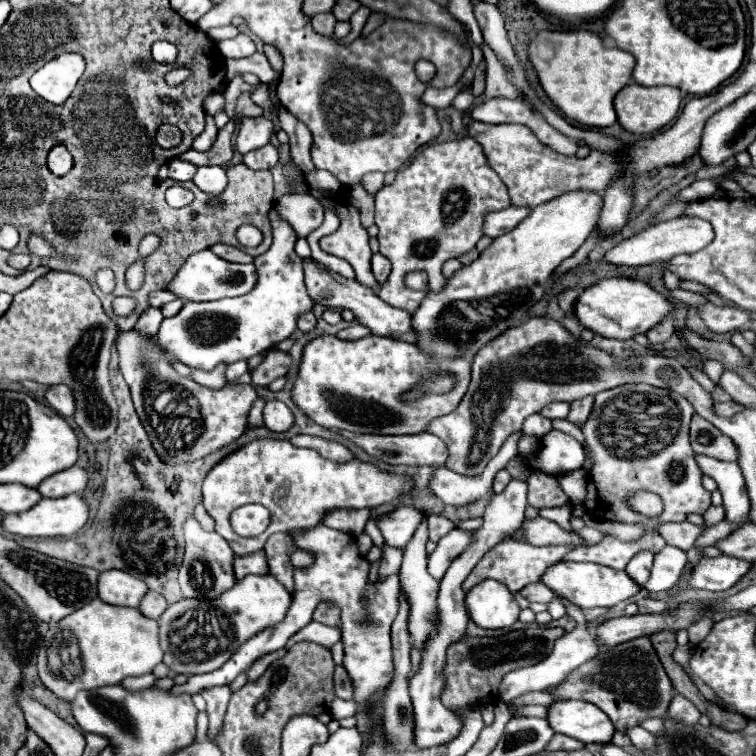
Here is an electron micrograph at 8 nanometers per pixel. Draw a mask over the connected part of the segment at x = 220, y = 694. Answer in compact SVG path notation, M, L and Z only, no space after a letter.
M218 686L218 688L208 688L202 692L208 708L206 708L206 714L208 714L208 738L214 742L214 738L220 734L220 728L222 728L222 722L224 722L224 714L226 714L226 706L228 706L228 700L232 696L230 688L228 686Z

